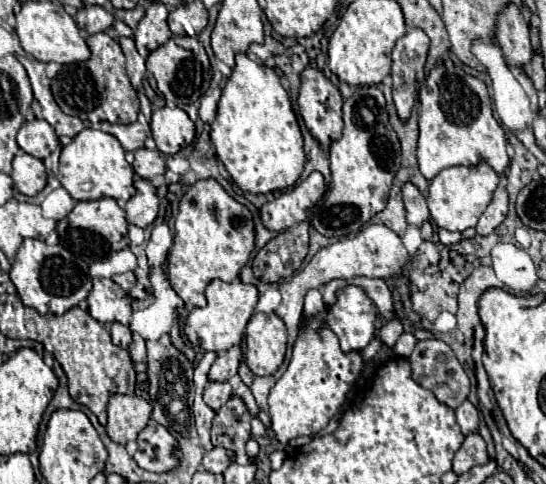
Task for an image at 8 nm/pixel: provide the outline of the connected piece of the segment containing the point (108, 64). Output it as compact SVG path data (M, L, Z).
M97 33L89 35L87 45L91 49L91 57L83 63L65 65L51 81L51 91L57 105L67 115L75 115L91 123L135 123L139 115L139 99L125 73L125 55L121 53L119 43L107 33Z

